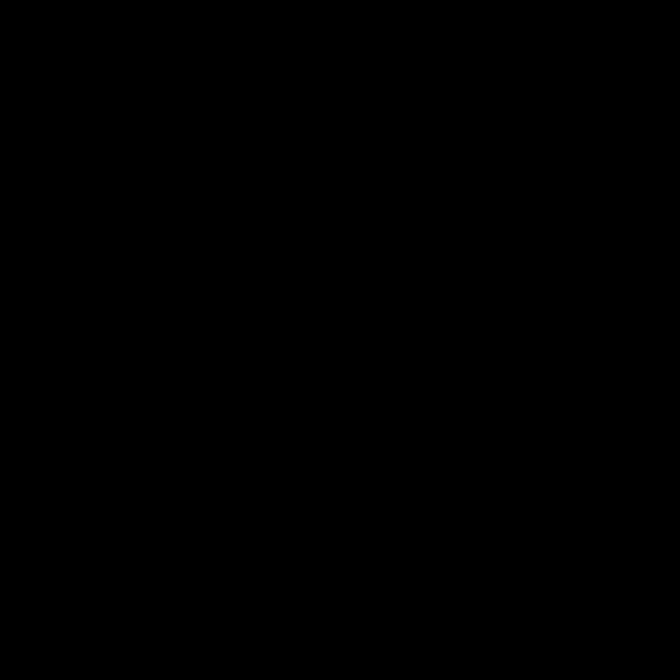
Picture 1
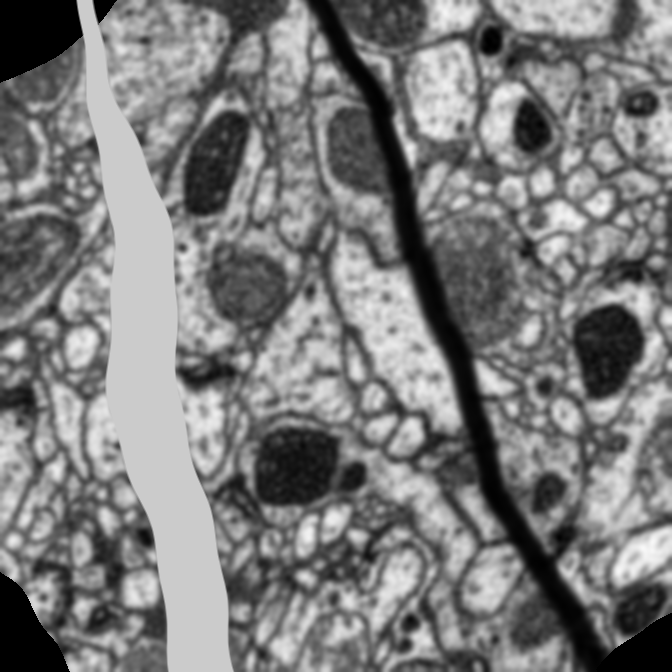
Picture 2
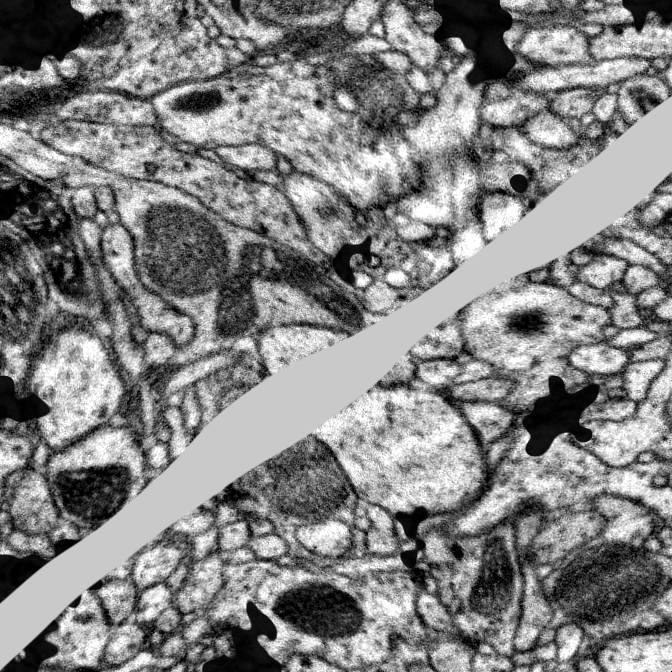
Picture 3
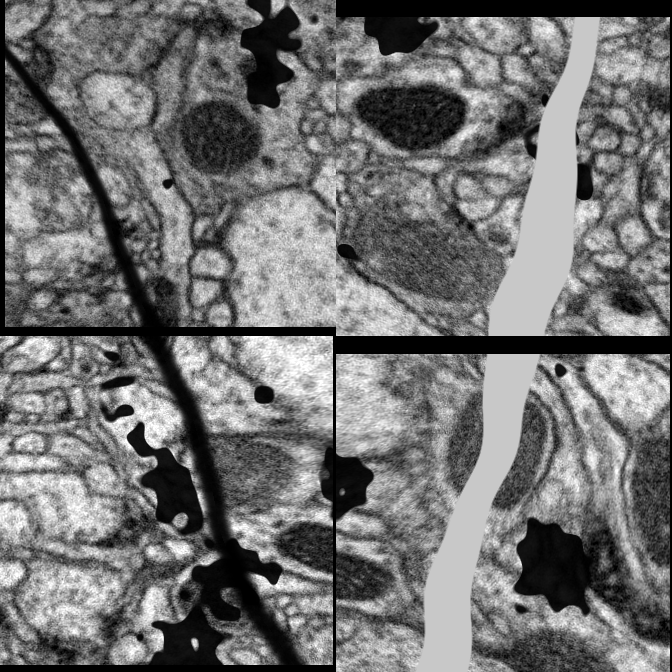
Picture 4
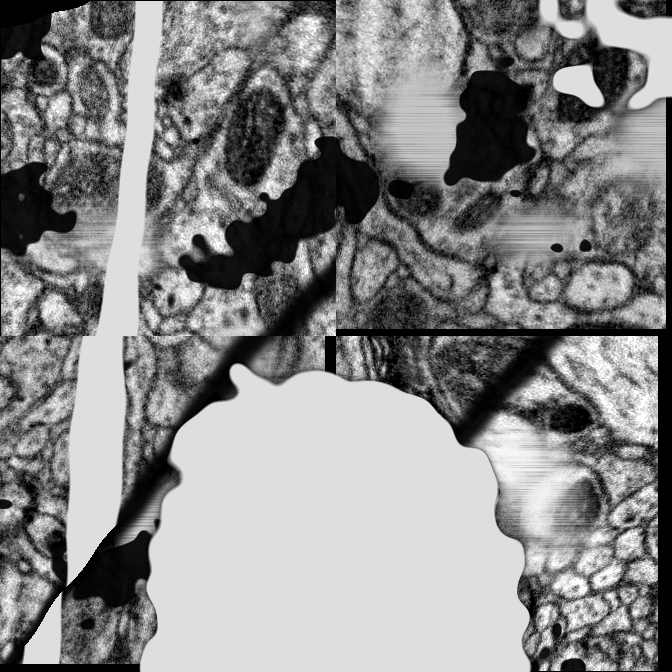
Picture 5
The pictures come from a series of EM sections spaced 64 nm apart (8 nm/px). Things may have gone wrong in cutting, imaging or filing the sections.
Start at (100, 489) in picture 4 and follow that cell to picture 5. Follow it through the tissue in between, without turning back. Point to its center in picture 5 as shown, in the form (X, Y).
(72, 367)

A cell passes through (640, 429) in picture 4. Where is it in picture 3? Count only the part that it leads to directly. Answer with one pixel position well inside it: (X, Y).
(68, 379)

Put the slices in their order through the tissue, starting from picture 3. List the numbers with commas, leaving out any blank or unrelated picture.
3, 5, 2, 4

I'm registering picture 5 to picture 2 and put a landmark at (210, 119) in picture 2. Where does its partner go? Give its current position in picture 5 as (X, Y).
(250, 87)

